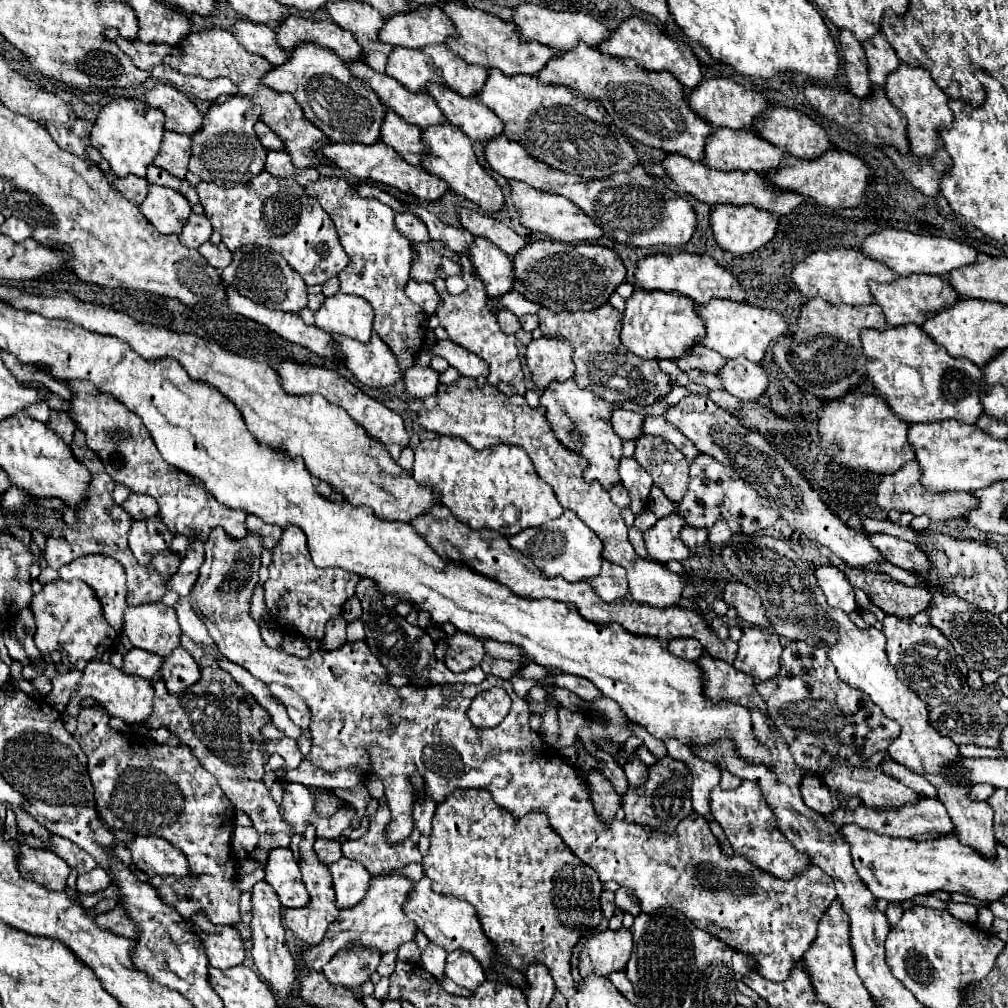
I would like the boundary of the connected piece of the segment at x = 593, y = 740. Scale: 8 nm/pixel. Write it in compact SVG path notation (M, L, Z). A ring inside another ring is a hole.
M602 696L600 700L594 702L594 710L602 712L604 716L610 718L608 726L602 728L596 720L594 720L594 726L592 728L582 728L578 732L578 738L582 738L584 746L588 752L592 752L592 744L598 744L602 746L606 752L614 754L618 746L622 746L632 734L630 730L626 728L626 716L624 712L620 710L620 706L616 706L616 702L612 702L610 698Z

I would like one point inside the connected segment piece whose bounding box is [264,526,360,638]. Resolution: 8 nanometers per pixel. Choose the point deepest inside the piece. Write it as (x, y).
(297, 593)

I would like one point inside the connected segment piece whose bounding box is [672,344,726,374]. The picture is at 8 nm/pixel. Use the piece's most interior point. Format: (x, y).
(701, 358)

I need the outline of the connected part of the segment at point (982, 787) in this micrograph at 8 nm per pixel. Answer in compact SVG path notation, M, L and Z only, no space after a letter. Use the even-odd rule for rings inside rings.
M972 784L970 800L986 800L992 792L994 792L994 788L988 784Z

